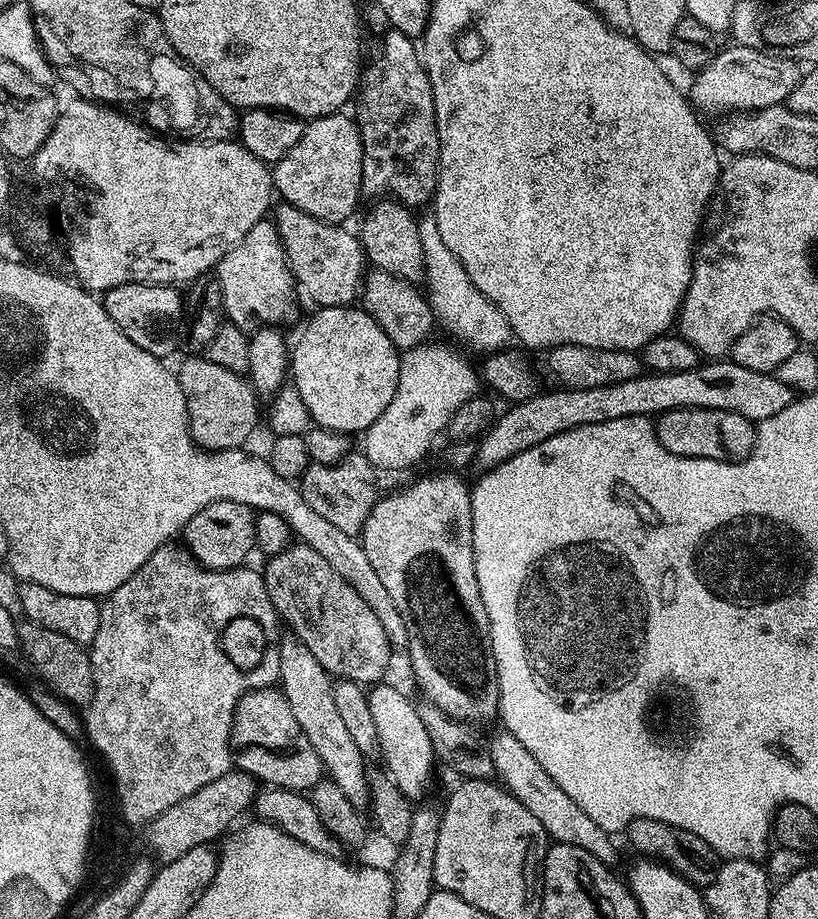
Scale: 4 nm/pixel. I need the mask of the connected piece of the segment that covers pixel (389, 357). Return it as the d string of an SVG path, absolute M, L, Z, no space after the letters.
M363 307L320 308L312 316L312 321L304 328L300 341L290 352L290 382L302 394L311 423L316 428L343 434L362 434L390 406L394 390L398 386L398 374L402 356L386 331L382 330L371 314Z

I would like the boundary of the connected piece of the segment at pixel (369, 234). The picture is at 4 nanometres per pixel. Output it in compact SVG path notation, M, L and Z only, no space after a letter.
M384 198L368 212L364 225L358 228L360 245L364 248L367 263L373 269L381 272L392 272L393 275L411 281L424 280L424 251L420 237L420 225L413 209L405 208L403 204Z

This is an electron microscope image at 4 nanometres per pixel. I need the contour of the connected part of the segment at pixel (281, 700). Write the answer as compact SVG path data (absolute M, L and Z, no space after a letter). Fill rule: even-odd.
M279 687L256 688L253 692L248 692L242 696L236 704L235 714L232 715L232 730L236 734L244 731L246 735L260 740L262 747L276 752L273 754L272 760L248 760L245 764L242 764L243 771L249 772L257 781L263 782L265 785L273 788L289 788L291 792L307 793L325 775L324 763L318 758L314 746L310 746L310 742L301 737L298 718L294 718L294 710L290 710L283 691ZM291 748L297 748L300 751L300 760L284 760L284 756L280 752L288 752Z

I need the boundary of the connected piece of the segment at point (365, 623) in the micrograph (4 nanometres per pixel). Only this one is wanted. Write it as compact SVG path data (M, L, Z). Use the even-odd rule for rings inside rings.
M296 542L282 549L277 556L267 557L266 563L268 565L262 568L264 585L277 617L287 627L288 624L292 627L291 635L301 640L306 650L318 658L329 676L361 686L372 686L385 679L384 671L387 670L394 651L391 639L382 622L378 622L378 614L374 614L374 610L362 602L362 594L358 594L358 590L354 590L354 586L350 586L350 582L346 582L346 578L335 571L334 566L330 566L330 562L318 554L318 550Z

